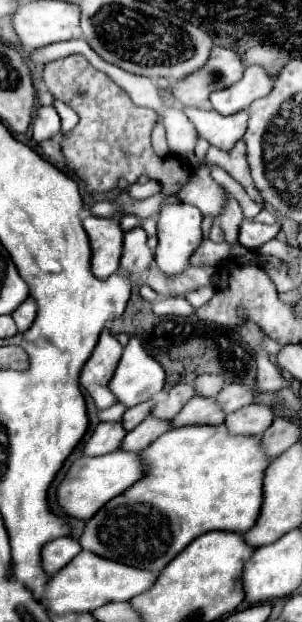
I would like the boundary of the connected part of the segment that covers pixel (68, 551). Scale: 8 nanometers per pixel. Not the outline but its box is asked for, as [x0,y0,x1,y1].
[42,537,82,575]

